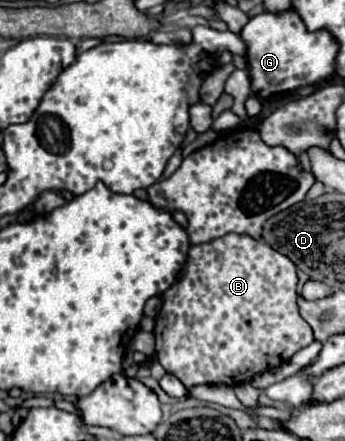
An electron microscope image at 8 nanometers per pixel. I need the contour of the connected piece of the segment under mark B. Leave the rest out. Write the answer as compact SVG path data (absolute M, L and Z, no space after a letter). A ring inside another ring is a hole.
M237 233L191 247L187 255L175 283L163 293L163 305L155 317L153 329L157 341L155 359L185 387L201 383L235 385L237 381L249 381L257 373L283 365L293 353L313 343L311 327L299 319L299 307L295 307L297 273L291 259L265 241L255 241L249 235Z

